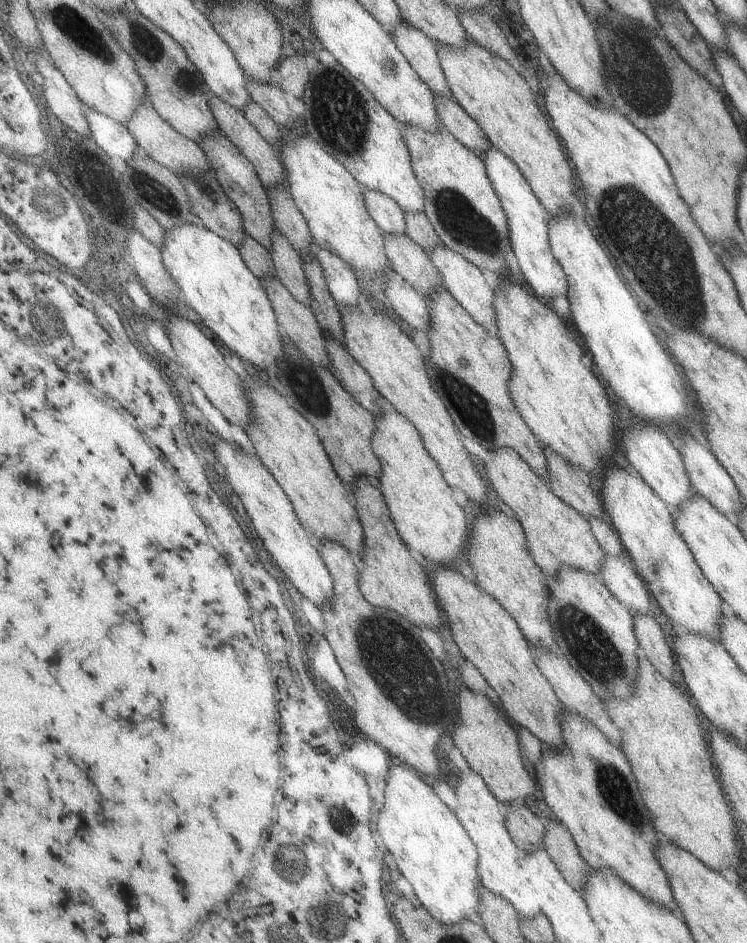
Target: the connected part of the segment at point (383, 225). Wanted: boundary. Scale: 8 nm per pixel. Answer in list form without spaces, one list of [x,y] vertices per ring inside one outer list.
[[[363,189],[365,207],[383,235],[404,233],[404,211],[388,195],[377,190]]]

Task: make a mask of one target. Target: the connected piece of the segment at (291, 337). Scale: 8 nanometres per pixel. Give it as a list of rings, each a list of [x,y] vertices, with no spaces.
[[[266,275],[261,278],[261,283],[269,296],[273,311],[275,312],[279,332],[291,343],[294,343],[295,347],[298,347],[303,355],[307,356],[310,364],[314,363],[328,369],[329,360],[324,344],[325,341],[323,340],[323,330],[320,328],[312,309],[304,303],[297,301],[276,277]]]

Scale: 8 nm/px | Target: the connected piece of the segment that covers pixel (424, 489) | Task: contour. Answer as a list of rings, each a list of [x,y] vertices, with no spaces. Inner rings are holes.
[[[380,410],[375,416],[375,431],[370,439],[370,446],[377,456],[381,466],[376,484],[380,484],[380,492],[390,508],[390,516],[395,524],[397,533],[407,546],[418,550],[424,558],[436,562],[438,566],[453,566],[454,558],[458,558],[468,544],[468,520],[466,512],[456,504],[452,498],[450,486],[444,482],[444,477],[438,468],[437,462],[428,454],[424,448],[421,436],[416,427],[397,410]]]

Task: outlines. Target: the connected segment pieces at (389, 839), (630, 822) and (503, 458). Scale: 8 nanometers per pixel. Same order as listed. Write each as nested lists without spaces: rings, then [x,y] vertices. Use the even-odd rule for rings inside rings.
[[[393,761],[385,780],[384,806],[375,810],[374,827],[382,837],[387,852],[398,865],[400,874],[413,888],[412,894],[419,903],[437,920],[444,924],[460,923],[464,919],[477,919],[479,914],[479,876],[477,873],[477,848],[468,836],[458,817],[434,793],[431,782],[419,772],[400,762]]]
[[[566,712],[559,718],[559,724],[563,747],[561,749],[543,748],[535,772],[536,784],[540,785],[542,797],[553,816],[570,832],[581,857],[590,868],[604,868],[605,871],[616,872],[626,884],[630,884],[634,890],[644,894],[647,899],[650,898],[649,901],[668,907],[676,913],[668,877],[662,872],[656,860],[657,856],[654,856],[654,846],[658,844],[658,836],[650,818],[646,818],[648,810],[644,808],[644,802],[638,794],[630,766],[624,754],[620,752],[621,748],[613,745],[594,726],[594,723],[579,714]]]
[[[500,447],[487,452],[486,456],[488,460],[484,466],[488,483],[518,518],[528,552],[542,572],[550,579],[564,567],[572,567],[598,576],[606,554],[595,539],[587,518],[562,502],[552,492],[548,480],[538,476],[512,448]]]

